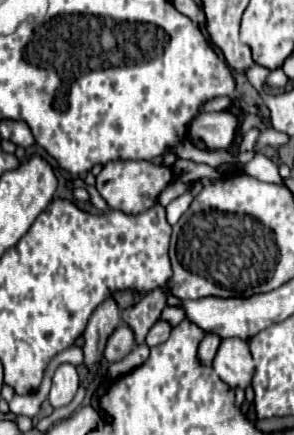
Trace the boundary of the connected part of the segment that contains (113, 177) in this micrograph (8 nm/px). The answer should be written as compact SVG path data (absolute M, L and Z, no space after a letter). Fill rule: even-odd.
M111 160L97 176L97 190L111 210L125 214L141 214L157 204L159 194L173 182L173 170L163 164L153 164L149 160Z

